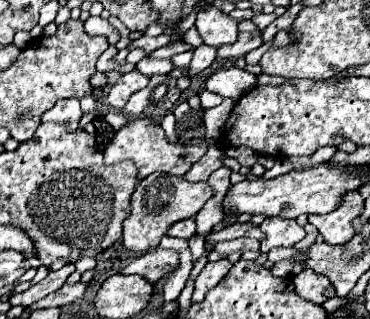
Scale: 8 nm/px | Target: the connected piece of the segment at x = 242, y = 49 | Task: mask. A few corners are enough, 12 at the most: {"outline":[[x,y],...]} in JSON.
{"outline":[[243,32],[235,44],[217,48],[217,60],[249,54],[263,44],[261,32]]}

